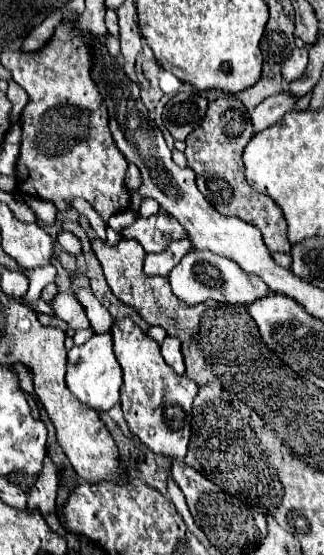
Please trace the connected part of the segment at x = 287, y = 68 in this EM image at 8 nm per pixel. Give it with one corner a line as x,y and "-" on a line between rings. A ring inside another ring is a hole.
295,48
287,58
287,62
283,64
283,80
287,82
297,80
305,72
305,66
307,66
307,48

